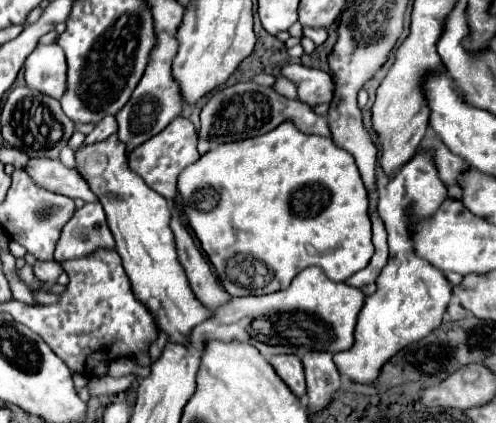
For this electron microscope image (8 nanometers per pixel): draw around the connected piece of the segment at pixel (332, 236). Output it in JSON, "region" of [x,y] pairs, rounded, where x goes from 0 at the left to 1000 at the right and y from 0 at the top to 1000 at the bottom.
{"region":[[[571,288],[567,298],[558,298],[554,307],[546,307],[542,317],[530,317],[530,322],[514,322],[514,326],[498,326],[498,331],[482,331],[482,336],[462,336],[462,340],[442,340],[438,350],[409,364],[393,388],[377,392],[361,411],[357,435],[361,435],[357,454],[365,459],[373,515],[385,534],[385,544],[393,548],[393,558],[401,563],[405,586],[413,591],[417,610],[433,629],[450,681],[466,700],[514,700],[514,695],[526,700],[526,695],[546,695],[546,690],[558,690],[558,686],[575,686],[587,671],[587,662],[607,638],[615,638],[623,629],[643,629],[671,667],[696,667],[704,652],[732,638],[752,605],[748,520],[744,520],[744,506],[740,506],[740,496],[744,496],[740,449],[728,430],[728,416],[720,411],[720,392],[712,383],[712,369],[704,359],[688,355],[683,345],[675,345],[667,326],[607,317],[587,288]]]}

